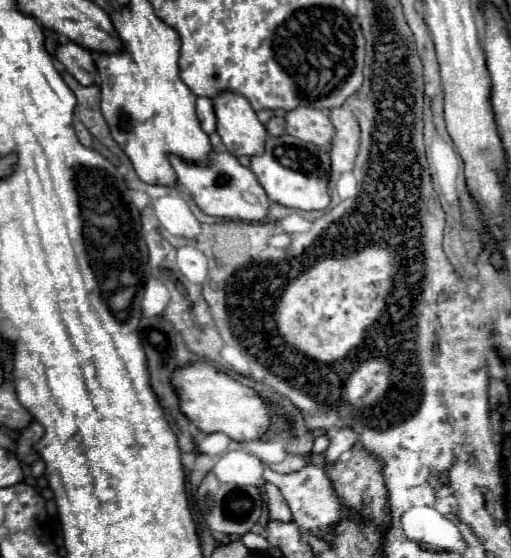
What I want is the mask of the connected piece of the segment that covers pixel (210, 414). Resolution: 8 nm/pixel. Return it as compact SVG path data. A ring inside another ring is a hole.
M194 361L174 369L170 383L180 399L180 411L204 433L220 431L234 441L248 441L260 439L268 431L268 403L262 401L254 389L234 381L208 363Z

